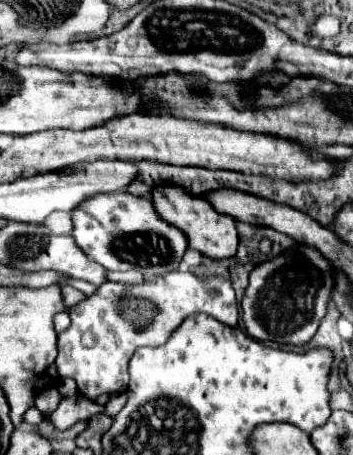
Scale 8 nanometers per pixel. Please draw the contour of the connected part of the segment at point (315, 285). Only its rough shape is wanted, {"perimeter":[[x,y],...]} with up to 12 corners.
{"perimeter":[[294,243],[256,265],[246,333],[304,347],[326,315],[336,269]]}

